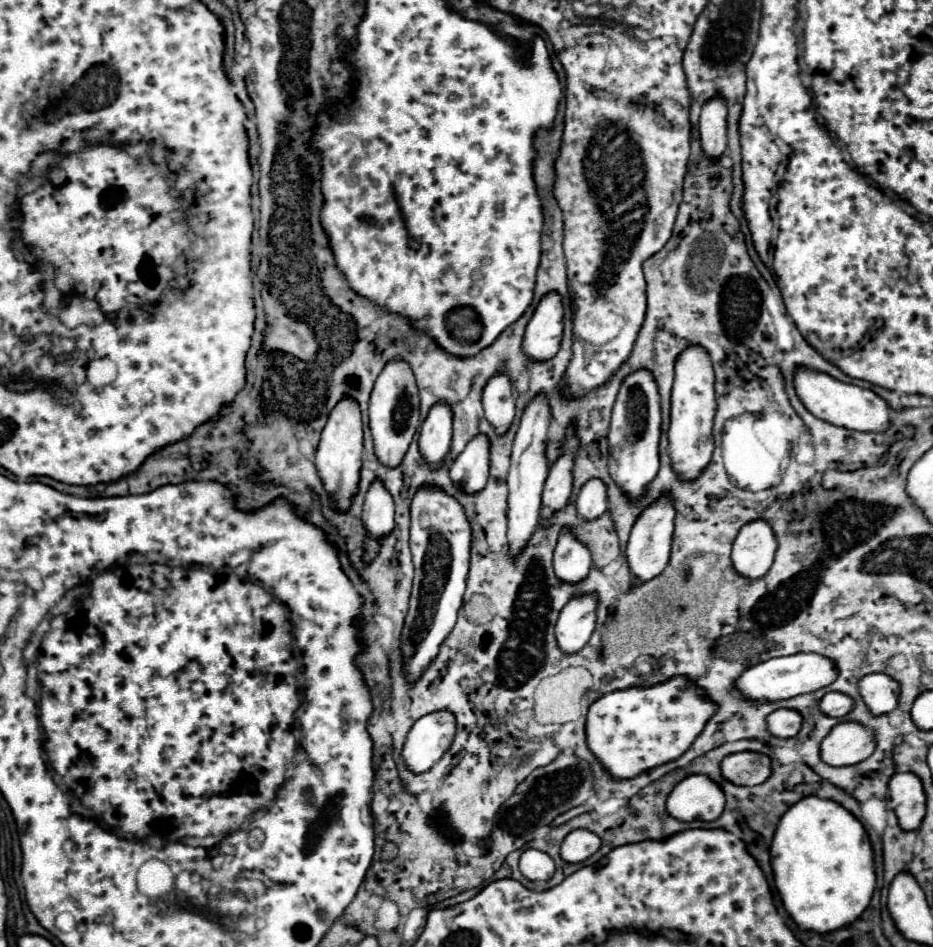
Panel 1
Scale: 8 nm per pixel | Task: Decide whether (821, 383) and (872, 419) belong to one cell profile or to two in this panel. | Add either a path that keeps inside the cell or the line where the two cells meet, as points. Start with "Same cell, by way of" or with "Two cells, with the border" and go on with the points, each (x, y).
Same cell, by way of (849, 401)

